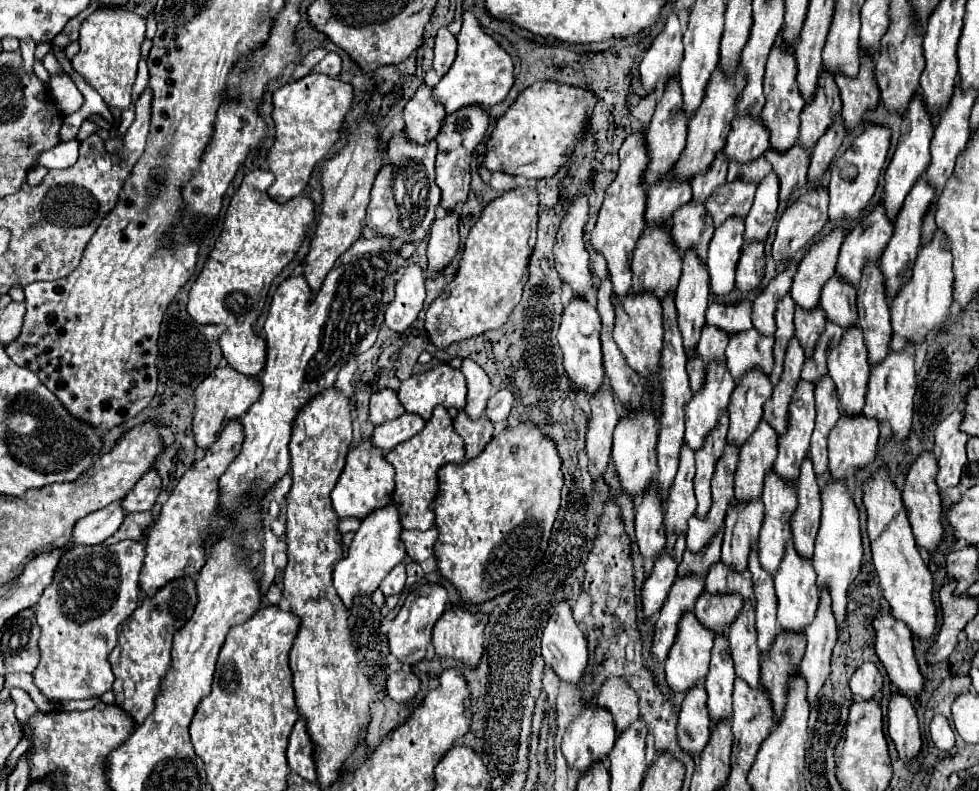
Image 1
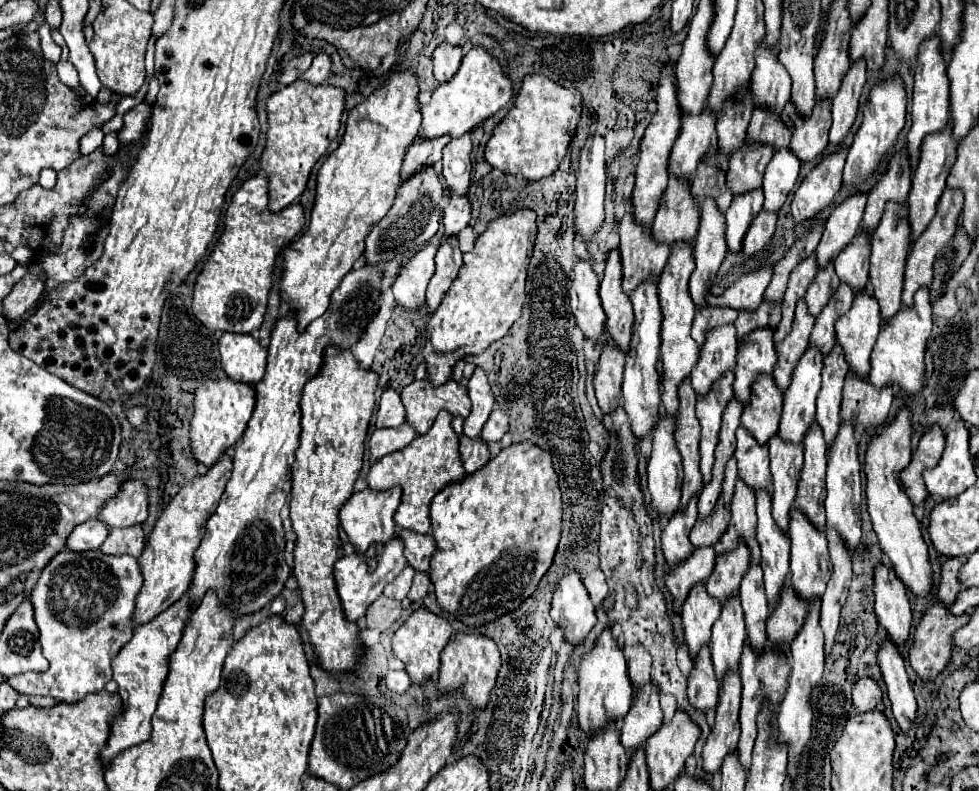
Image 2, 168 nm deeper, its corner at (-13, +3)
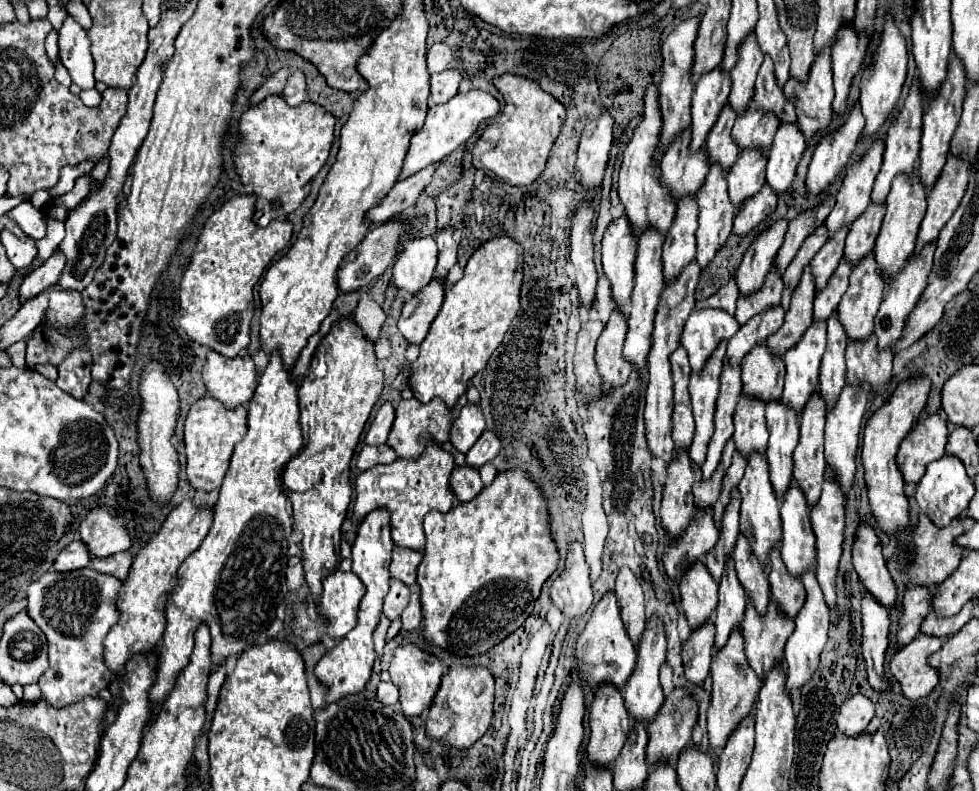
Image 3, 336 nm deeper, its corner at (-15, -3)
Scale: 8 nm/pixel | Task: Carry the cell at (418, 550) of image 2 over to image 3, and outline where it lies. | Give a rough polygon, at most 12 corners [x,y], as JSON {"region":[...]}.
{"region":[[393,547],[391,575],[419,591],[417,567],[423,553]]}

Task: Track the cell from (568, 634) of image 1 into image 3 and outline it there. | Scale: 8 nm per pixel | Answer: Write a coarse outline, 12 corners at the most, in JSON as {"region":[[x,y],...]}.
{"region":[[575,541],[551,601],[573,619],[593,603],[583,547]]}

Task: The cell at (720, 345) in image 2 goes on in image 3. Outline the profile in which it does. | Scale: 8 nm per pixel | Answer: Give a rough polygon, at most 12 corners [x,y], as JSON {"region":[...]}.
{"region":[[721,309],[693,311],[681,345],[695,373],[739,331]]}

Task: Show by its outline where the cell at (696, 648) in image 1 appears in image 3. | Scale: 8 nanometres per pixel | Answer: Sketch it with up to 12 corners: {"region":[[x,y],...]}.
{"region":[[703,563],[679,583],[681,609],[701,629],[717,605],[717,583]]}

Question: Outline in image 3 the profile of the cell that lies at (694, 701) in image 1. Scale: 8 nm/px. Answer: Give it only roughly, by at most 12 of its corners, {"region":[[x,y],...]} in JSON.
{"region":[[707,621],[683,647],[685,679],[705,683],[715,627]]}

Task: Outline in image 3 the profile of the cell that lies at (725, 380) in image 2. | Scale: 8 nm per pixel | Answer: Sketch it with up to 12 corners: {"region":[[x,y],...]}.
{"region":[[725,341],[699,375],[689,395],[697,423],[689,457],[701,467],[711,441]]}

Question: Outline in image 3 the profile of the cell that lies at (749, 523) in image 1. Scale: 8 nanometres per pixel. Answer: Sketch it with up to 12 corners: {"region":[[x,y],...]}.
{"region":[[741,397],[733,441],[745,457],[765,453],[761,401]]}

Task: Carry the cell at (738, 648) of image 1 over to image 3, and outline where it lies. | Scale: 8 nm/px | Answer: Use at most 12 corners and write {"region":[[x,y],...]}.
{"region":[[743,535],[733,561],[759,615],[767,613],[769,581]]}

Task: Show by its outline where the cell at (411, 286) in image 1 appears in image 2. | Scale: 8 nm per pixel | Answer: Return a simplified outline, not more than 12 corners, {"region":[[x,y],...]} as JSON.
{"region":[[425,243],[391,289],[407,311],[425,305],[437,245]]}

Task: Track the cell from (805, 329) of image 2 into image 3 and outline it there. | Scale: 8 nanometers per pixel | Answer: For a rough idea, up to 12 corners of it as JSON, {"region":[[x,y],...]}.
{"region":[[807,267],[783,327],[767,339],[773,355],[787,353],[813,321],[815,283]]}

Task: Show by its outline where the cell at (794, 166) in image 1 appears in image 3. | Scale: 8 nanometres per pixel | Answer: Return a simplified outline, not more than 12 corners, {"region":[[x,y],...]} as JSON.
{"region":[[831,51],[815,57],[805,83],[787,81],[797,125],[811,141],[833,119]]}

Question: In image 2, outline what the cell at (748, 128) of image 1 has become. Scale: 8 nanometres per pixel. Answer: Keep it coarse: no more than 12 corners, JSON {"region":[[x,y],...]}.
{"region":[[757,43],[751,75],[755,107],[781,113],[791,79],[775,47]]}

